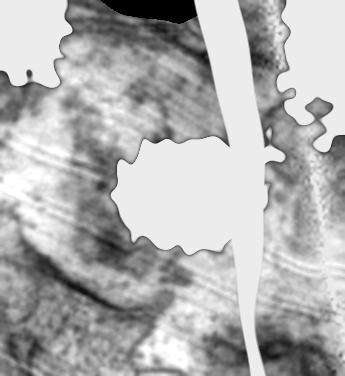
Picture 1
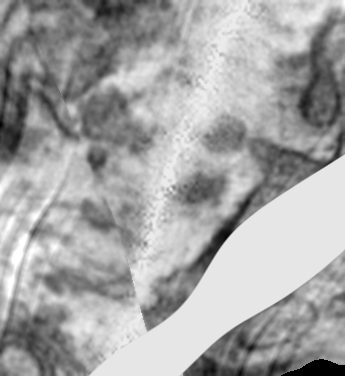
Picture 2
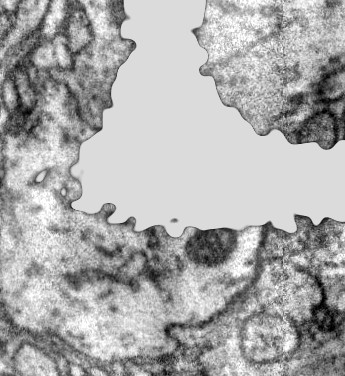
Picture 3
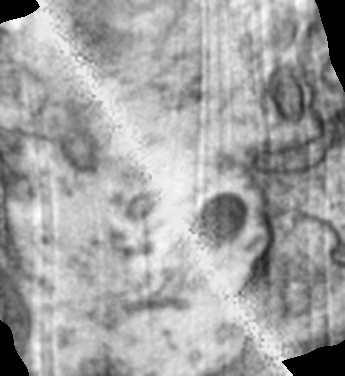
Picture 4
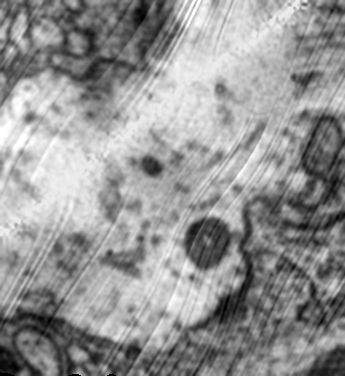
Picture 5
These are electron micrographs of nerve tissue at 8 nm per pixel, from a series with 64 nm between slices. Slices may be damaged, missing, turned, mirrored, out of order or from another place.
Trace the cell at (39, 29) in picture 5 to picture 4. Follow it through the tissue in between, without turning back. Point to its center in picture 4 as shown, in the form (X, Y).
(10, 110)

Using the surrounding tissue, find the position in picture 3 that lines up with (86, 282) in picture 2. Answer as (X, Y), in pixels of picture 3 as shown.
(100, 272)

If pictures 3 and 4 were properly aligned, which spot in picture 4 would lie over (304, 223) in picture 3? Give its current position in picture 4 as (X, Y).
(301, 170)

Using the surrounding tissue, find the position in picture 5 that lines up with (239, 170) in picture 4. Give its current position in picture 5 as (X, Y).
(240, 202)

